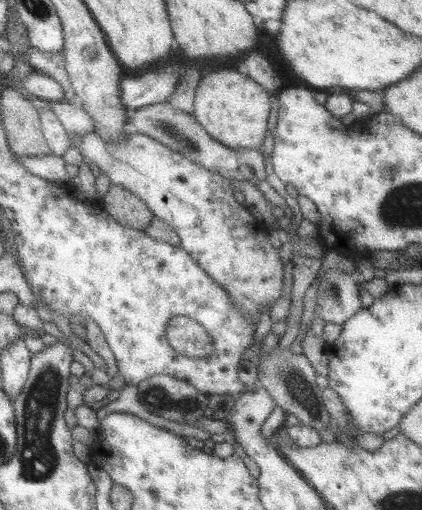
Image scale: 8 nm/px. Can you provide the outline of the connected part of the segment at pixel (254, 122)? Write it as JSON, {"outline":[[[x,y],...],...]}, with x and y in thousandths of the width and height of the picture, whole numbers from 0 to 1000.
{"outline":[[[528,135],[481,147],[460,194],[460,227],[505,273],[543,292],[609,292],[635,263],[633,233],[642,222],[637,178],[602,149],[573,145],[564,135]]]}

